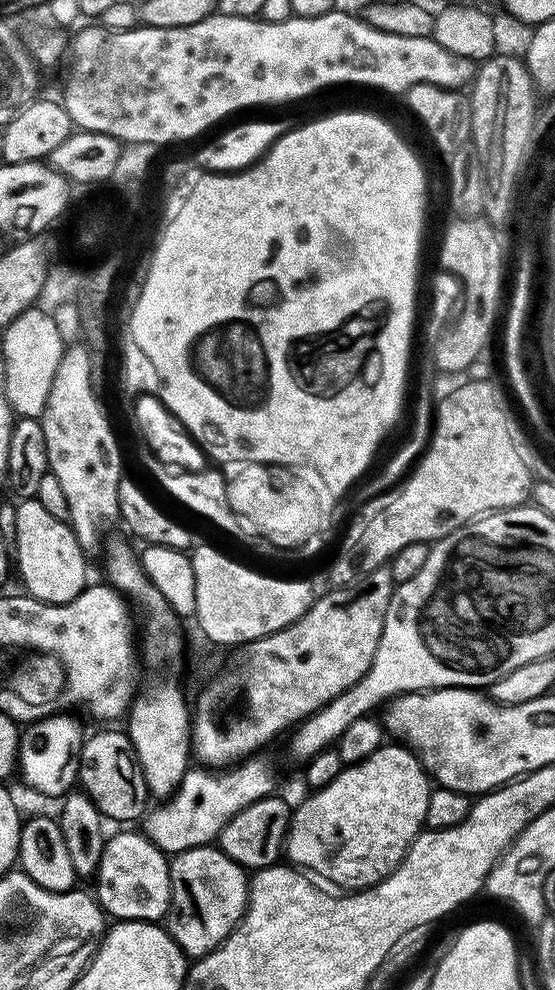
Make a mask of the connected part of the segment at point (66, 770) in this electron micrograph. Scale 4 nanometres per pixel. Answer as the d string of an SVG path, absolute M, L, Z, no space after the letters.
M72 714L46 716L29 723L20 733L19 779L24 779L34 791L44 796L60 798L73 791L80 774L80 752L84 749L85 739L86 732L80 729Z

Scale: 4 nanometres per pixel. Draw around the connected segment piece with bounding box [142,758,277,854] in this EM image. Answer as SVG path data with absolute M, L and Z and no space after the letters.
M249 758L227 770L193 767L185 774L180 787L143 817L144 835L154 847L165 854L211 845L219 837L221 830L228 825L230 818L234 818L234 814L277 791L276 776L272 773L271 766L260 759Z

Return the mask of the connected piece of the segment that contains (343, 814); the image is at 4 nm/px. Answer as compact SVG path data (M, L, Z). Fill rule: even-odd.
M396 742L385 743L384 747L378 749L374 754L370 754L368 758L357 764L347 765L334 778L334 782L330 782L325 788L317 788L308 796L300 805L295 805L292 813L292 820L288 823L288 839L286 841L286 856L289 856L291 863L297 869L307 870L309 873L317 872L324 880L329 880L332 884L337 884L340 890L359 890L361 888L373 888L375 884L379 884L391 874L404 860L408 848L416 841L416 837L420 835L425 827L426 810L428 804L428 796L430 793L430 777L421 766L419 758L410 751L410 749L401 746Z

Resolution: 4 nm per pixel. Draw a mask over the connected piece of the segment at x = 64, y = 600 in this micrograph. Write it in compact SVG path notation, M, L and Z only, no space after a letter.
M36 499L21 500L16 504L16 542L14 545L14 568L18 573L20 571L20 576L24 579L24 584L26 587L27 595L34 597L36 600L45 600L48 604L70 604L77 594L83 592L86 587L86 579L84 580L84 575L87 574L88 568L84 565L84 556L86 556L85 549L80 547L78 541L76 541L76 536L72 533L71 527L65 521L54 518L50 513L46 511L42 506L42 502L38 502Z

